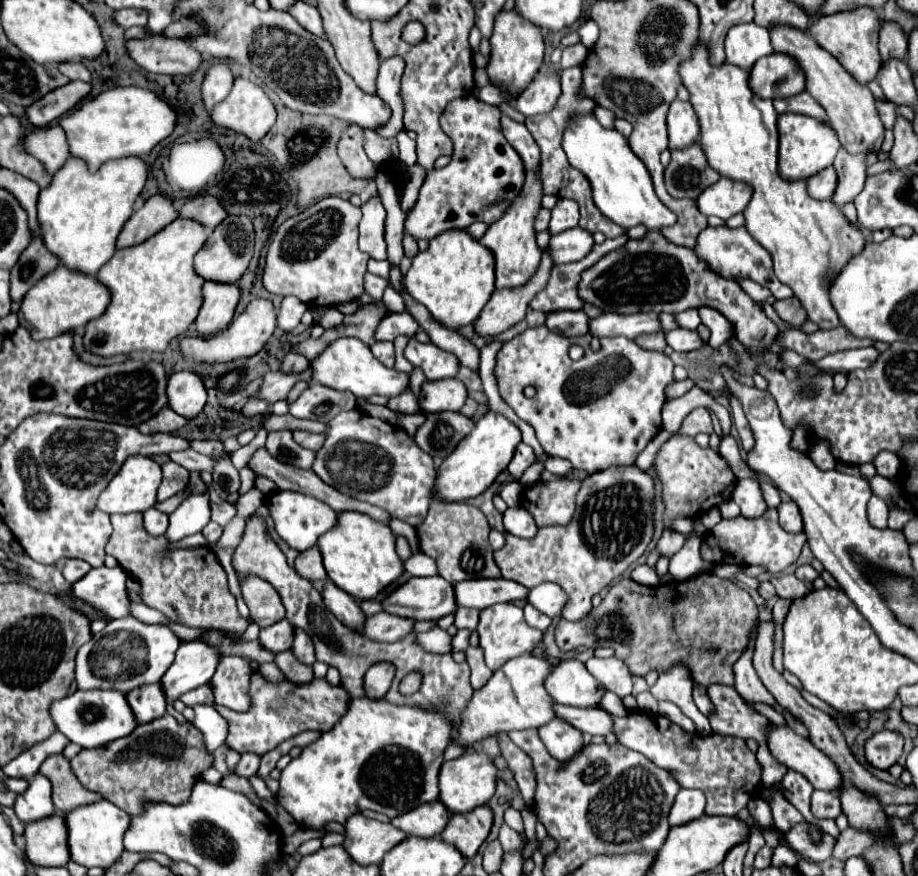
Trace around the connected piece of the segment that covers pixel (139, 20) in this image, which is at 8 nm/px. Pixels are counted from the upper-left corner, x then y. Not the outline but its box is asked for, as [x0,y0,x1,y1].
[113,10,147,30]

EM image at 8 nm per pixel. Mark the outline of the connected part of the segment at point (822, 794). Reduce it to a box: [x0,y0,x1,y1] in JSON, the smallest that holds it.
[811,790,841,818]

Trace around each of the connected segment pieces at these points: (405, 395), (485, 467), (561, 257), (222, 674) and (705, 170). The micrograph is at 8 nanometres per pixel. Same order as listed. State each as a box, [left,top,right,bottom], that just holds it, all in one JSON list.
[[387,388,419,414],[433,408,521,502],[545,228,593,264],[211,656,253,712],[665,144,721,198]]

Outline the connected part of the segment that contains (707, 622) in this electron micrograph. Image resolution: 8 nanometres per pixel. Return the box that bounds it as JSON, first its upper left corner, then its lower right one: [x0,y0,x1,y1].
[555,572,757,688]

